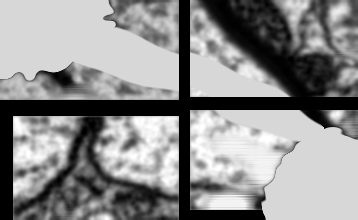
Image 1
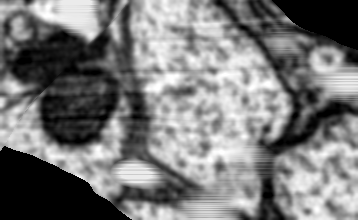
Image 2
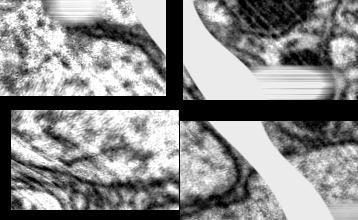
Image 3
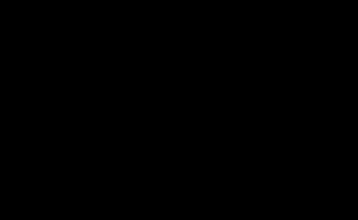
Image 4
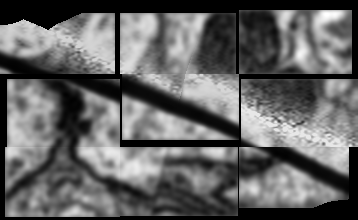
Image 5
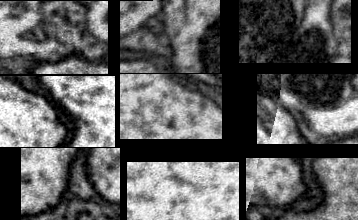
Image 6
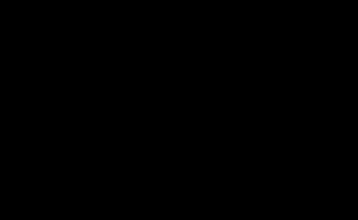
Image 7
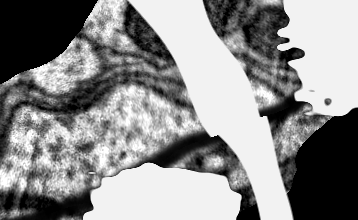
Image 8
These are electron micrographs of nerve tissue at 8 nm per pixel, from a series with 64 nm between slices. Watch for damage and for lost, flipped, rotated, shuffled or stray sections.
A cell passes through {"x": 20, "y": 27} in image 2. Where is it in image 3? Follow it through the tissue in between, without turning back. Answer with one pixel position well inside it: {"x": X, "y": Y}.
{"x": 341, "y": 51}

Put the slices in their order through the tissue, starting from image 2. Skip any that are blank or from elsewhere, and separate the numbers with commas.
2, 6, 1, 5, 8, 3

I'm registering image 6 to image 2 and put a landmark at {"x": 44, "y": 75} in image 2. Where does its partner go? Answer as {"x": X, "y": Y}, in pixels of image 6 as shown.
{"x": 302, "y": 45}

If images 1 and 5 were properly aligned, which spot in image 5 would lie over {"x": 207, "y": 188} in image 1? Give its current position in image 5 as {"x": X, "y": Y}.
{"x": 206, "y": 168}

